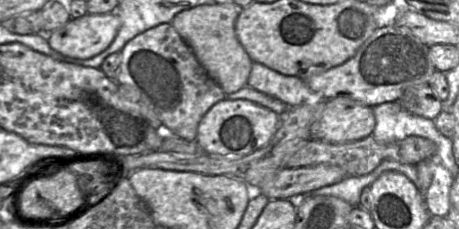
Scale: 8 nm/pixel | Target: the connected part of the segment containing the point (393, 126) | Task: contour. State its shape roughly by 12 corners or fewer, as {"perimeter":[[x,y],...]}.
{"perimeter":[[398,102],[372,107],[379,143],[442,135],[432,119]]}

